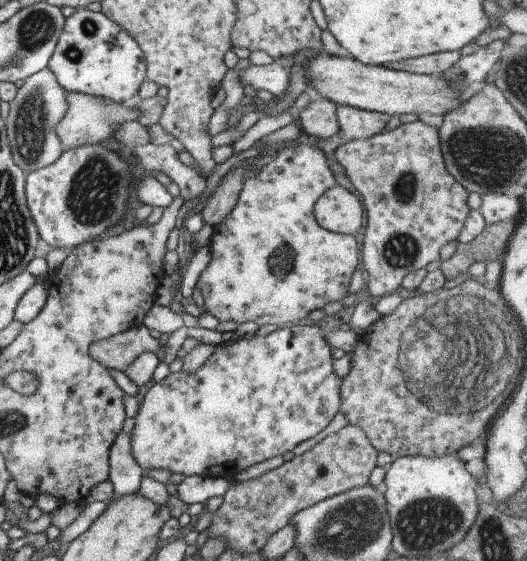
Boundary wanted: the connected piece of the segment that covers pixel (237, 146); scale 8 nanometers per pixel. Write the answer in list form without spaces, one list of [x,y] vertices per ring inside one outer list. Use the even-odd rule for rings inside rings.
[[[284,112],[282,115],[264,115],[250,126],[240,137],[232,144],[232,155],[246,151],[262,136],[267,135],[277,129],[293,123],[295,118],[289,113]]]

